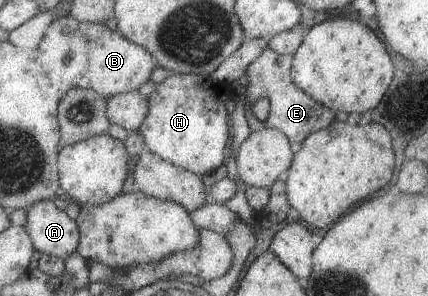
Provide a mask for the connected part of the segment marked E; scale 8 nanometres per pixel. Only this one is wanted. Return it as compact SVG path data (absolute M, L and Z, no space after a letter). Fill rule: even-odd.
M269 47L255 63L248 67L249 85L245 99L245 117L253 133L265 128L279 128L285 132L285 135L289 136L293 143L303 143L309 135L324 130L335 121L335 111L330 107L325 107L325 104L319 103L316 99L313 99L313 96L297 87L292 76L293 64L294 55L280 54ZM261 97L267 97L271 103L269 116L264 121L258 119L257 115L253 113L253 105Z

